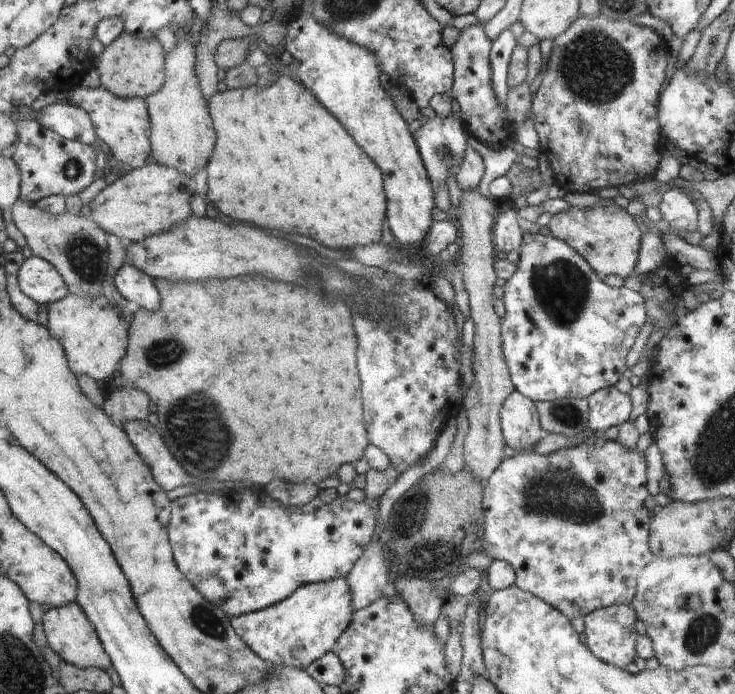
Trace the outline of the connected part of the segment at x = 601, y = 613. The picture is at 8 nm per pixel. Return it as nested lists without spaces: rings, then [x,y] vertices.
[[[626,603],[613,604],[610,607],[596,609],[590,615],[584,616],[585,631],[587,636],[588,648],[600,660],[611,665],[616,665],[621,669],[628,666],[634,656],[636,656],[636,630],[634,630],[634,622],[636,622],[636,614],[632,610],[632,606],[626,606]]]

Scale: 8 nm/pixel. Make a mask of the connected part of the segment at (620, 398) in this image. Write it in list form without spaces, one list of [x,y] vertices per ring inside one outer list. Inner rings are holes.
[[[616,388],[596,391],[587,398],[589,404],[588,428],[604,432],[612,426],[626,422],[632,414],[632,401],[628,393]]]

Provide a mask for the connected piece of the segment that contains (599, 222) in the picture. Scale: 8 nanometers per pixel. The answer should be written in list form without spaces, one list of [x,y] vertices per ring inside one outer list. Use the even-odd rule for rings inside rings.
[[[624,202],[616,203],[615,205],[598,206],[598,207],[570,207],[564,212],[552,215],[549,228],[551,235],[557,239],[567,242],[580,256],[584,257],[584,260],[588,261],[596,272],[599,272],[602,276],[621,276],[622,278],[628,278],[635,272],[635,268],[638,264],[638,250],[640,248],[640,230],[638,230],[638,224],[636,220],[632,218],[625,208]]]

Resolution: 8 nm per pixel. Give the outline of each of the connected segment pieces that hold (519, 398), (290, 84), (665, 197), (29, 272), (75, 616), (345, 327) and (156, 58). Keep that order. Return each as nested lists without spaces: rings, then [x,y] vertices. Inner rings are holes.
[[[514,389],[499,412],[505,443],[517,452],[530,452],[547,435],[542,430],[533,400]]]
[[[270,53],[268,64],[272,66],[277,77],[264,88],[256,85],[243,89],[227,89],[223,92],[217,91],[209,99],[211,107],[211,119],[214,121],[215,131],[218,133],[218,142],[215,144],[214,152],[210,155],[205,166],[207,170],[208,198],[217,210],[234,218],[242,220],[246,224],[256,224],[260,228],[276,228],[287,233],[302,234],[310,236],[326,247],[334,249],[349,249],[351,247],[364,246],[370,243],[380,242],[382,234],[382,224],[386,216],[386,197],[384,196],[385,186],[382,182],[382,172],[380,168],[366,156],[362,148],[352,140],[352,136],[346,132],[346,128],[324,108],[311,90],[307,89],[298,80],[292,79],[289,74],[284,74],[280,69],[280,54]]]
[[[670,187],[661,194],[657,204],[663,218],[675,232],[694,232],[698,228],[697,203],[688,191]]]
[[[34,255],[25,258],[19,268],[18,282],[24,294],[39,304],[55,303],[70,294],[54,266]]]
[[[78,603],[67,604],[66,607],[51,607],[41,617],[41,623],[45,630],[47,643],[54,652],[58,653],[62,661],[69,662],[81,669],[94,667],[106,671],[113,666],[114,662],[103,647],[91,619],[80,608]]]
[[[238,276],[232,280],[204,280],[204,282],[156,279],[155,284],[161,292],[161,303],[155,311],[140,307],[131,316],[131,340],[128,342],[128,352],[121,362],[121,376],[125,384],[151,396],[152,402],[156,404],[155,413],[159,418],[159,432],[172,456],[192,478],[203,481],[208,478],[206,472],[212,472],[212,478],[220,476],[220,480],[228,480],[228,482],[238,480],[244,484],[256,484],[256,488],[266,486],[268,480],[274,478],[292,483],[310,481],[316,485],[324,478],[337,473],[342,464],[354,464],[362,458],[364,448],[368,446],[368,438],[362,422],[360,378],[356,368],[356,336],[354,336],[350,312],[342,300],[330,302],[324,298],[320,288],[314,290],[296,282],[282,282],[282,280],[276,282],[264,276]],[[218,292],[220,296],[228,298],[228,302],[232,304],[214,304],[214,298],[218,300]]]
[[[124,31],[112,44],[105,46],[96,69],[101,78],[101,86],[113,96],[125,99],[154,95],[164,84],[164,48],[156,39],[144,39]]]

